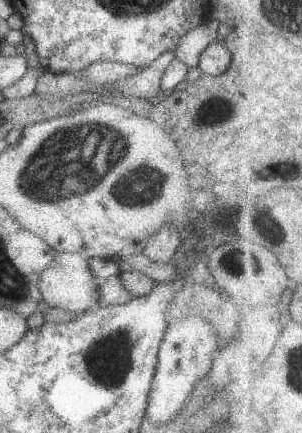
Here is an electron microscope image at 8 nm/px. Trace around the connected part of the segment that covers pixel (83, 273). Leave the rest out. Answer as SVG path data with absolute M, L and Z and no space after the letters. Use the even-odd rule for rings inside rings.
M55 252L53 262L40 273L38 288L42 300L49 307L56 307L77 316L96 306L99 282L88 270L85 258L76 253Z

